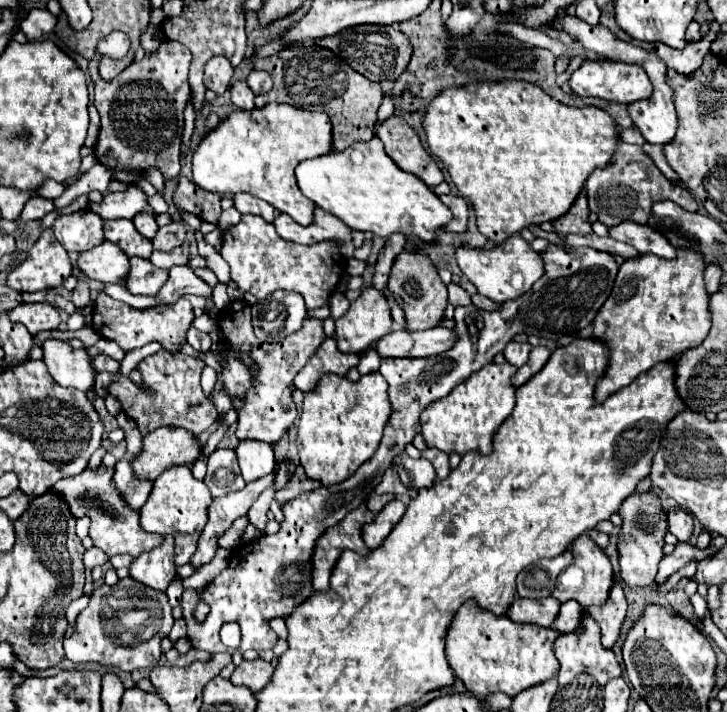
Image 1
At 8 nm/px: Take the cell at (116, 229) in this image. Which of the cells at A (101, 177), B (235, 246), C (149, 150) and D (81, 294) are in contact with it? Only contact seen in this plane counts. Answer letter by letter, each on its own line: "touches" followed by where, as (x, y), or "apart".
A: apart
B: apart
C: apart
D: apart

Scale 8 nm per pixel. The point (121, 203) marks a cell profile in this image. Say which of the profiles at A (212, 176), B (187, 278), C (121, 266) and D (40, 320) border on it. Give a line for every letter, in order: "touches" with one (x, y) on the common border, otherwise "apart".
A: apart
B: apart
C: apart
D: apart

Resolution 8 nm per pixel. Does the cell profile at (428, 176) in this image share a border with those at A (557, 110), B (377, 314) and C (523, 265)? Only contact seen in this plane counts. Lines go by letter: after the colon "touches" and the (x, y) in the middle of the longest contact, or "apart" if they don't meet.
A: touches (433, 156)
B: apart
C: apart

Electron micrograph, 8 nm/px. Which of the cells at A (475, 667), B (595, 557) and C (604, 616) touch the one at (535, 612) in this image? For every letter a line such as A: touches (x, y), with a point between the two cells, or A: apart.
A: touches (526, 623)
B: touches (556, 598)
C: apart

